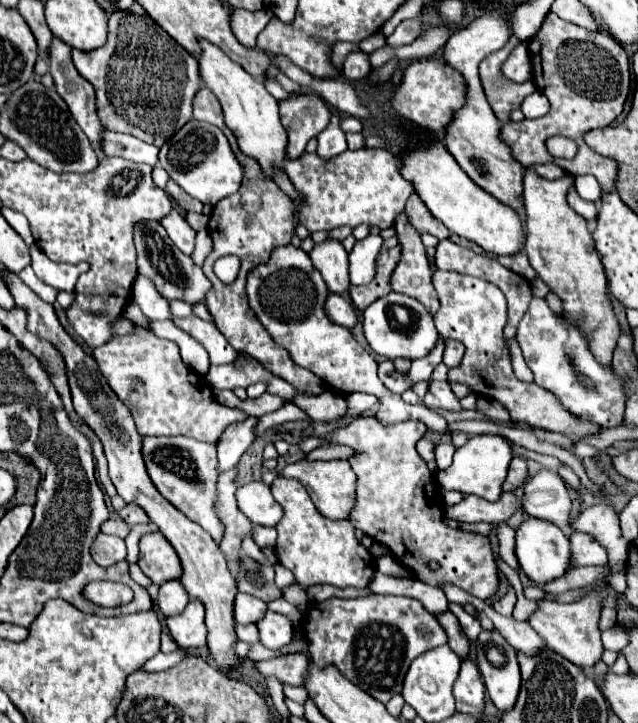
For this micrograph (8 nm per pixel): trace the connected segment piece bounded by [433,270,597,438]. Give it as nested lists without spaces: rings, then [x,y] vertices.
[[[433,270],[433,286],[439,294],[441,308],[435,314],[435,326],[443,338],[455,338],[463,342],[465,356],[457,368],[449,370],[449,382],[465,384],[479,396],[491,396],[499,404],[503,404],[513,422],[527,422],[537,428],[545,428],[551,432],[561,432],[565,436],[581,438],[585,434],[595,434],[597,426],[585,418],[571,416],[565,412],[563,404],[555,400],[555,394],[547,392],[545,388],[533,382],[521,382],[511,364],[509,340],[503,334],[507,323],[507,300],[501,292],[493,292],[493,284],[485,280],[471,278],[465,274]]]

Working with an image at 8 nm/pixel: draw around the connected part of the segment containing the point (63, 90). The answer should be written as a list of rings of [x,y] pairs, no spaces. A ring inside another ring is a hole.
[[[53,38],[53,44],[49,48],[49,72],[55,80],[57,94],[67,102],[73,118],[91,140],[93,150],[99,154],[101,122],[95,112],[93,86],[75,70],[71,60],[71,48],[59,38]]]

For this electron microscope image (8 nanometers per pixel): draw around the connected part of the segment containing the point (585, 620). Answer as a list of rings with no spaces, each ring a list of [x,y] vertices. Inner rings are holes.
[[[603,590],[591,592],[589,596],[581,598],[579,602],[571,604],[559,604],[553,600],[539,600],[539,610],[529,618],[535,632],[547,642],[551,650],[561,654],[563,658],[571,660],[583,670],[593,668],[601,656],[603,656],[603,644],[601,644],[601,630],[599,630],[599,616],[601,616],[601,600]]]

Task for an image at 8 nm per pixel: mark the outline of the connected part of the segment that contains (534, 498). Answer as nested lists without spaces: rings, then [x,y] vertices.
[[[539,470],[525,488],[531,488],[531,502],[537,502],[537,516],[557,524],[565,536],[571,536],[569,528],[569,508],[571,498],[559,474],[549,470]]]

